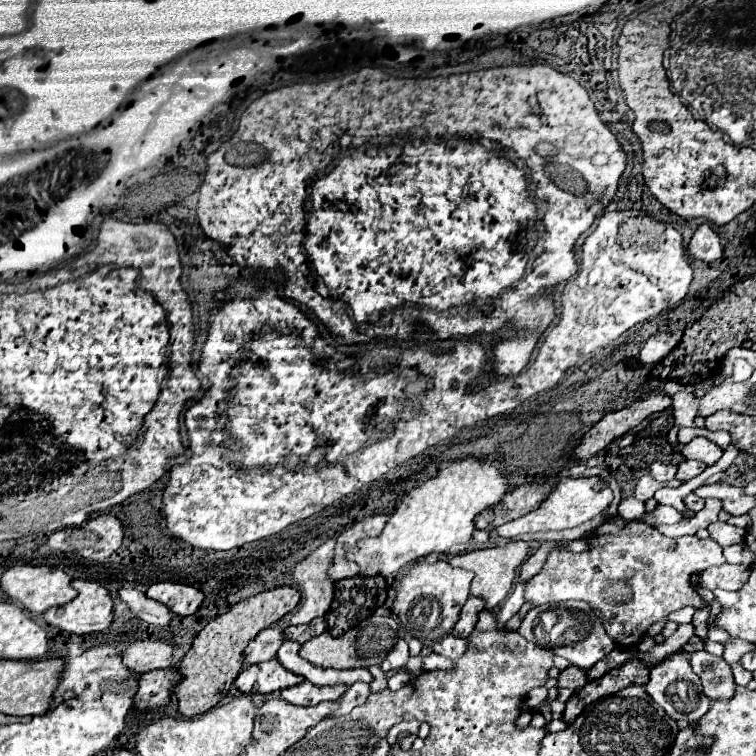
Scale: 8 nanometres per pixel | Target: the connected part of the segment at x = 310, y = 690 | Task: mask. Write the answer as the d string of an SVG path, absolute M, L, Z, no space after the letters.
M301 682L291 688L283 688L279 696L291 704L297 706L313 706L325 700L339 700L341 694L347 690L345 684L335 684L335 686L313 686L311 682Z

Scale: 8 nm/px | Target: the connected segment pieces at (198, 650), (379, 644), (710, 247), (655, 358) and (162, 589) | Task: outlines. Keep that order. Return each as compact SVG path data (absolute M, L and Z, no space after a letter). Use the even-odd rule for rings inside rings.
M281 586L251 596L235 604L223 616L211 620L193 640L191 650L185 654L185 658L179 664L183 680L177 684L173 692L179 702L179 712L191 718L217 706L225 698L225 694L229 692L231 684L235 682L237 674L243 668L243 650L249 644L249 640L253 640L263 628L269 628L271 624L281 620L287 612L291 612L299 604L299 600L301 592L297 588Z
M369 616L359 626L355 626L353 630L345 632L339 638L331 636L329 632L311 638L309 642L305 642L301 646L299 654L301 654L301 658L305 658L317 666L325 666L325 668L337 668L337 670L361 668L361 666L369 668L369 666L381 664L385 660L385 656L395 646L395 640L397 640L397 622L391 616Z
M701 224L689 242L689 254L703 262L713 262L721 258L723 246L719 234L709 224Z
M661 332L661 334L651 336L651 338L643 344L643 348L641 348L641 354L639 354L641 362L643 362L643 364L657 364L657 362L661 362L661 360L675 348L675 346L669 346L669 342L677 342L677 336L681 338L679 332L677 332L677 334Z
M175 582L151 584L147 590L147 596L169 606L169 610L173 610L173 614L177 616L195 614L203 602L203 592L199 588L175 584Z

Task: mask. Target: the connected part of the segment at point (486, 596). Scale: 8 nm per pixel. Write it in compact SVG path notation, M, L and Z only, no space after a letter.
M509 542L505 546L493 546L493 548L485 548L485 550L473 550L467 554L459 554L459 556L451 558L449 564L475 572L475 578L471 582L471 596L481 598L485 602L485 608L493 610L507 596L509 588L513 586L515 570L525 562L527 552L529 552L527 542Z

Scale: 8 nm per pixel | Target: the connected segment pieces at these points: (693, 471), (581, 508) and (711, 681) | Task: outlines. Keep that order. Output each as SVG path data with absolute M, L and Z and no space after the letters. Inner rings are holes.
M683 460L679 464L679 470L677 470L675 478L679 478L681 482L687 482L687 480L699 476L703 470L705 470L705 464L701 464L699 460Z
M561 478L559 484L555 486L555 490L549 492L549 496L541 502L541 506L513 522L507 522L503 526L497 528L497 534L501 538L513 538L519 534L527 534L527 532L541 532L541 530L565 530L565 528L575 528L591 518L595 518L597 514L603 514L607 510L607 506L613 500L613 492L609 488L609 484L603 478ZM595 484L603 484L603 490L593 490Z
M705 650L691 654L691 668L703 682L703 694L711 700L731 700L735 694L735 680L731 666Z

